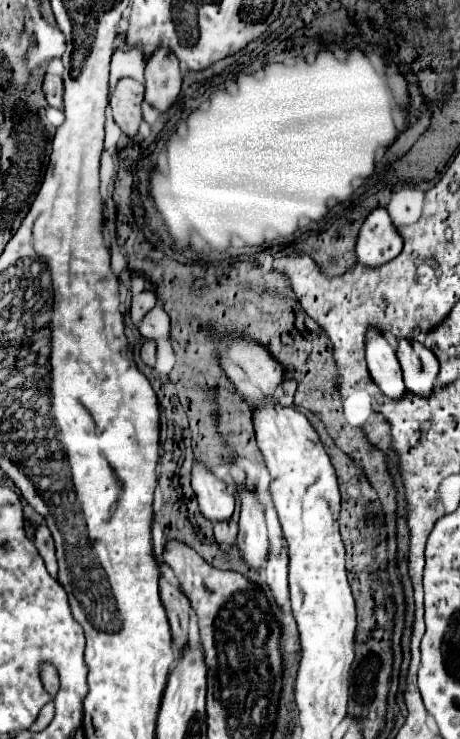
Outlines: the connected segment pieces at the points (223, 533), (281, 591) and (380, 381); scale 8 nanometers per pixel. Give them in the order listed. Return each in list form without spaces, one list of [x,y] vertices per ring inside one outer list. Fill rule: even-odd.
[[[229,522],[215,524],[215,540],[217,540],[221,552],[229,552],[231,546],[235,546],[235,540],[237,540],[237,528],[231,526]]]
[[[281,548],[279,554],[269,550],[267,566],[265,566],[267,584],[273,592],[273,598],[279,606],[289,602],[289,586],[287,586],[287,548]]]
[[[375,326],[365,332],[365,340],[365,356],[371,378],[383,394],[387,394],[389,398],[401,398],[405,384],[393,348]]]

